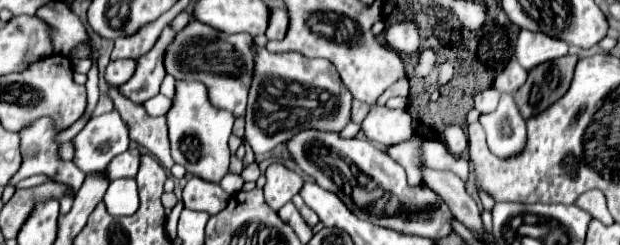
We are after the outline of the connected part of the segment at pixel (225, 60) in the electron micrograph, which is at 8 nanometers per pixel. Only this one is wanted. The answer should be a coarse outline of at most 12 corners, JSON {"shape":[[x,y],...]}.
{"shape":[[200,21],[166,51],[166,73],[206,85],[246,117],[254,39]]}

